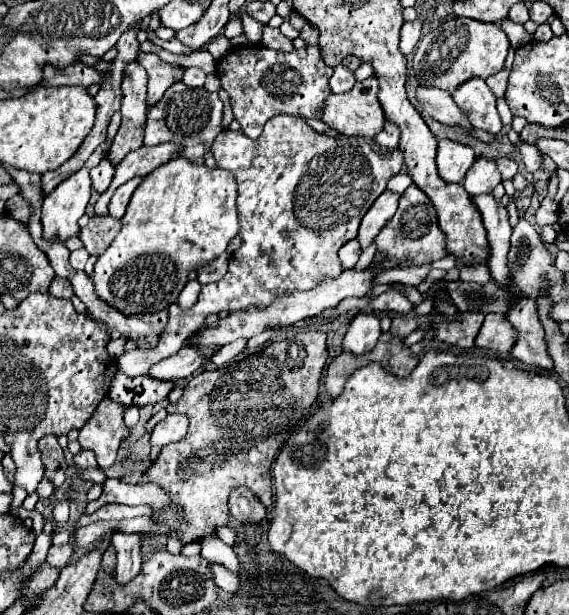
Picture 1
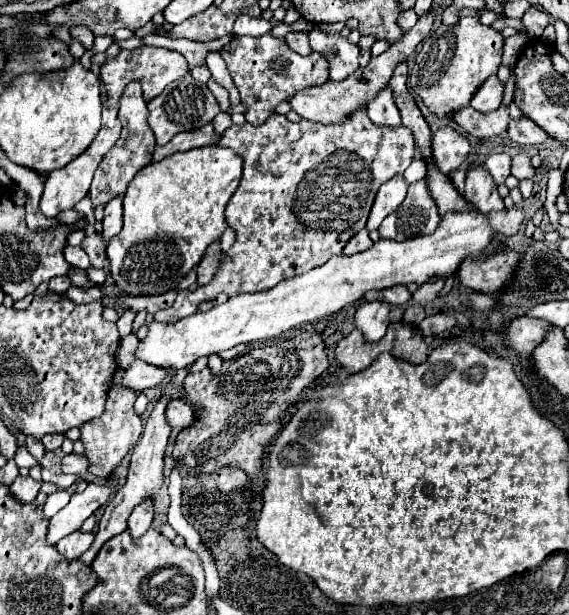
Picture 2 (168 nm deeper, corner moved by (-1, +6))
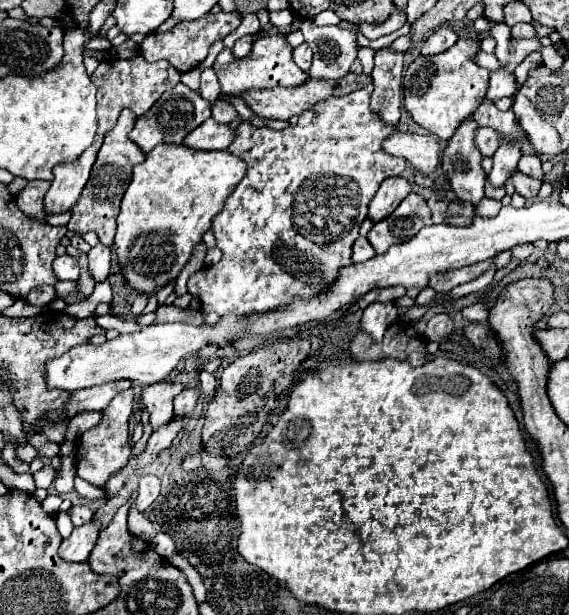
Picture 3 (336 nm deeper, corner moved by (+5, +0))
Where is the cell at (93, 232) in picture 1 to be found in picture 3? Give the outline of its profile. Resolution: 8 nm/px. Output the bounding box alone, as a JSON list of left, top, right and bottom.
[65,253,95,305]

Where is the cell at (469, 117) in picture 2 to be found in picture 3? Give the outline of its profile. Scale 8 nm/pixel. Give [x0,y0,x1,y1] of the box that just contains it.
[475,127,501,157]

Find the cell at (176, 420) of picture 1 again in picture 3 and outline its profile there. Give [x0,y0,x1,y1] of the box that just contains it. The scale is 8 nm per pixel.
[175,387,199,415]

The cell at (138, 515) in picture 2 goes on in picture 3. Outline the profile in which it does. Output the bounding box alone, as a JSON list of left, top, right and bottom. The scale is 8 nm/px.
[137,475,161,513]

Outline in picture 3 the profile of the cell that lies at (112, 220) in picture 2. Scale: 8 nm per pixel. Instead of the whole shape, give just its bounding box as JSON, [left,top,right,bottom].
[87,243,111,283]

